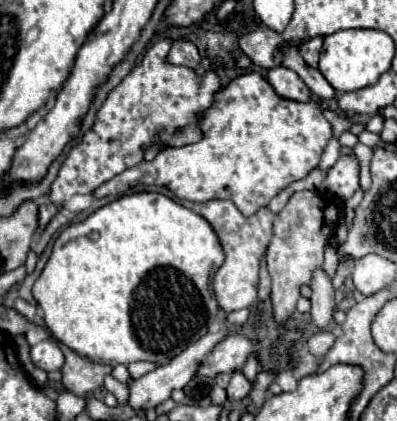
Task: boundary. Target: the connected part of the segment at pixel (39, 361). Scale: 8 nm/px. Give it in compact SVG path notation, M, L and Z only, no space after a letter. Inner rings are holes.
M45 339L31 347L31 361L43 371L57 371L63 367L63 353L55 339Z

